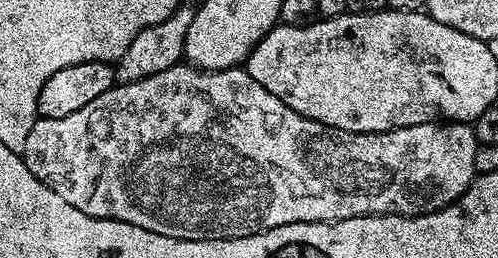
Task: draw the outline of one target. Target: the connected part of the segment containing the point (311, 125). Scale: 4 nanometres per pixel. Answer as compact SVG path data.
M179 64L168 68L164 72L156 72L156 76L148 76L144 80L116 84L108 92L96 96L96 100L92 100L92 104L84 104L84 108L80 108L80 112L72 112L68 116L60 116L59 118L35 117L34 123L32 124L32 132L28 132L28 140L24 140L20 153L22 159L28 164L32 176L36 176L36 180L48 184L48 188L52 188L52 192L56 192L63 200L68 200L68 204L72 204L72 208L80 208L80 212L88 212L88 216L92 216L93 218L111 218L117 222L136 224L136 228L148 228L148 232L156 232L160 236L168 236L169 238L179 238L180 240L208 240L211 242L212 240L228 240L229 238L252 236L253 234L260 234L264 230L280 228L284 224L296 224L297 222L343 222L349 218L364 216L365 214L404 214L409 216L412 214L427 214L433 210L443 210L446 206L450 206L455 202L455 200L469 188L470 183L474 181L476 177L476 152L479 145L480 143L477 140L477 136L474 134L473 125L465 122L446 122L445 124L441 121L425 122L424 124L416 124L415 126L396 128L395 130L389 130L383 134L361 134L360 132L348 132L340 128L332 128L328 124L320 124L308 116L300 116L300 112L288 108L288 104L284 104L284 100L272 96L272 92L268 92L268 88L264 88L264 84L252 80L252 76L245 68L235 68L233 70L199 70L196 66Z

